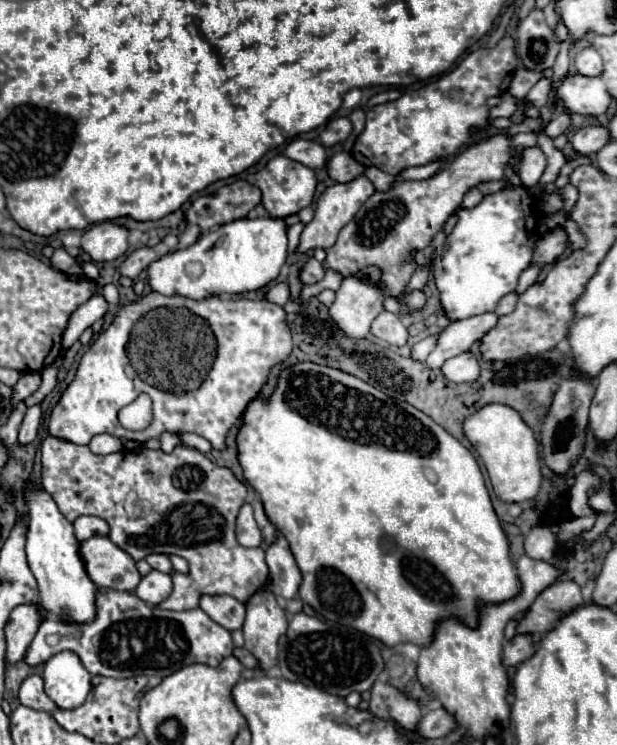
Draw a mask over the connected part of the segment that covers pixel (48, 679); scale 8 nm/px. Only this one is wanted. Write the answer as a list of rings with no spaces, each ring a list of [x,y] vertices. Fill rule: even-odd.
[[[71,651],[53,655],[43,669],[45,693],[59,709],[83,705],[91,691],[91,675]]]

